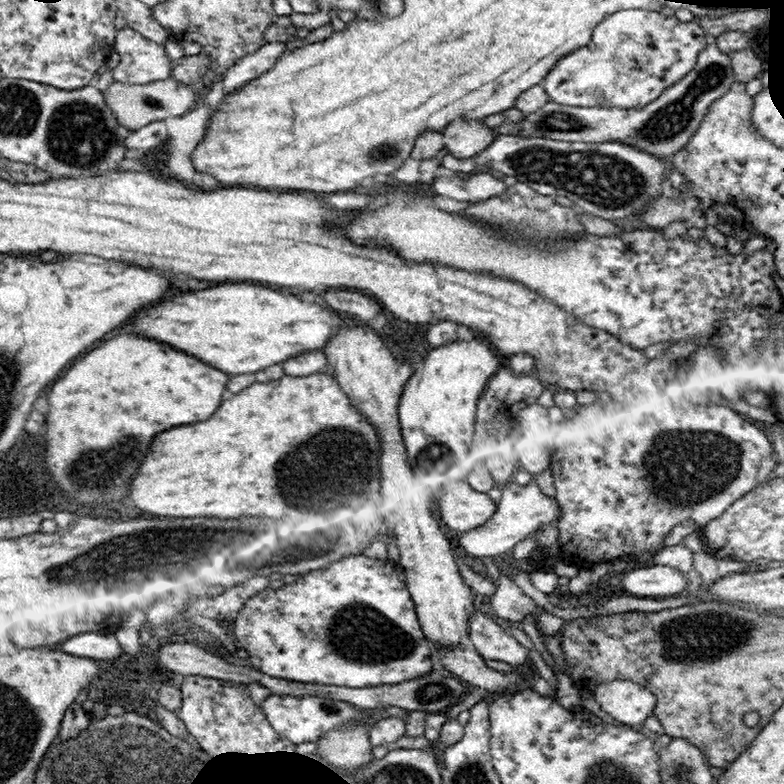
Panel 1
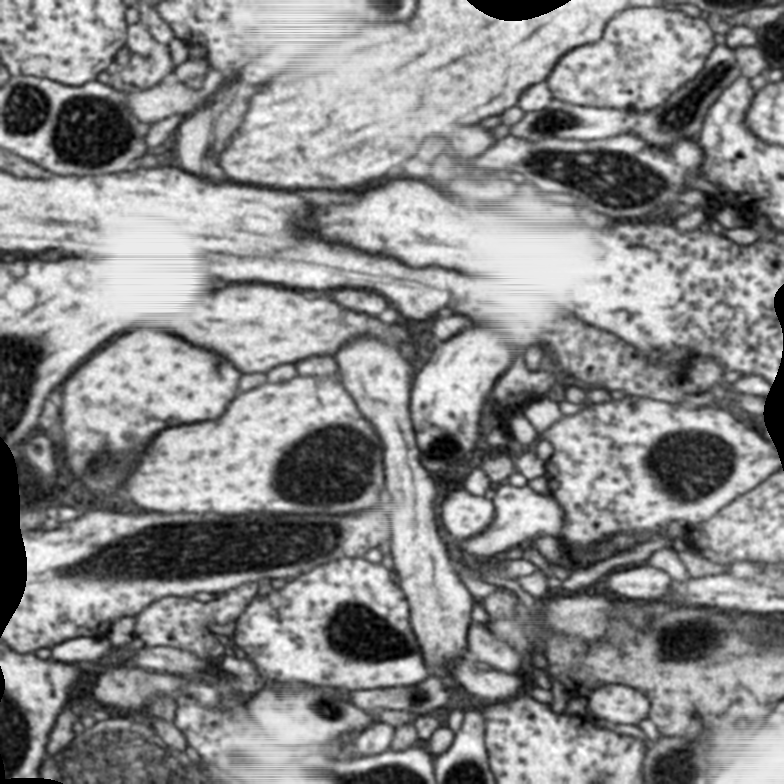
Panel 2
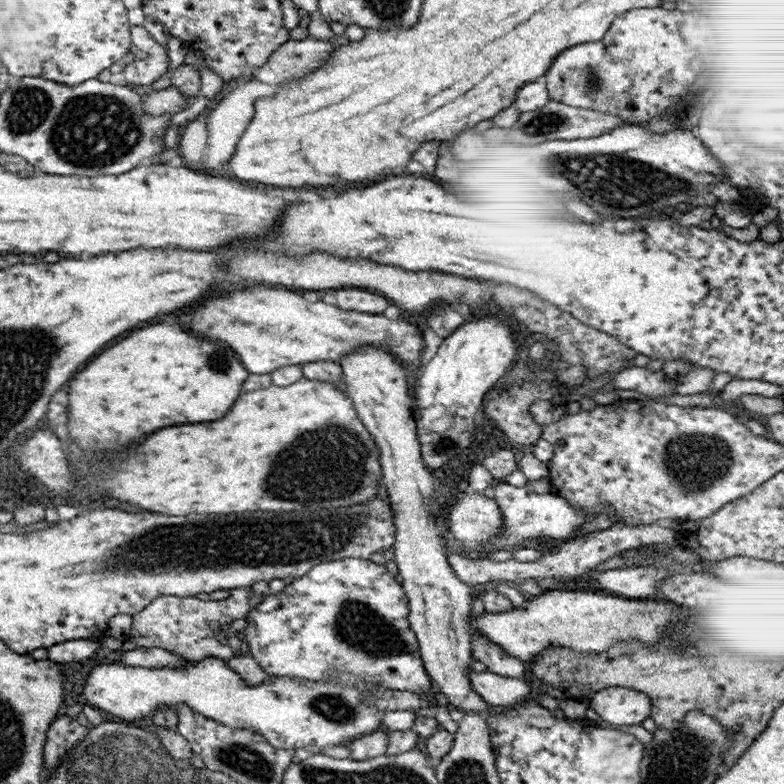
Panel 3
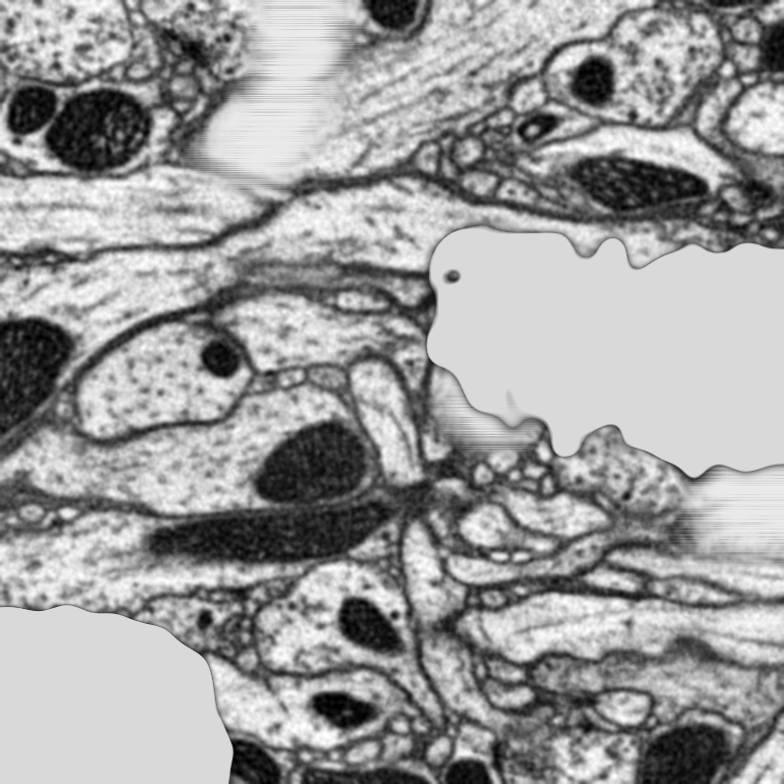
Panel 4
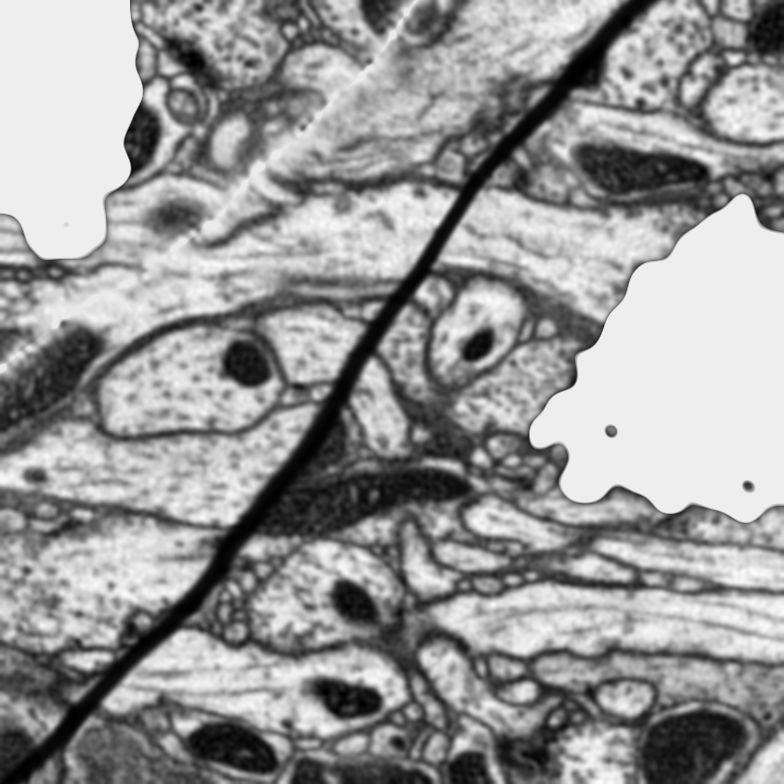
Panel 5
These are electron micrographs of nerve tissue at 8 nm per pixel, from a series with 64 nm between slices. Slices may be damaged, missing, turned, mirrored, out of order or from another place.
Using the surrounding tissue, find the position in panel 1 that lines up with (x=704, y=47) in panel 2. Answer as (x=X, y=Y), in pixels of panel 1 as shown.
(x=697, y=49)

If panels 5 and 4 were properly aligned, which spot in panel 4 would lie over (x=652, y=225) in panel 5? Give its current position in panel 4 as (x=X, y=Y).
(x=656, y=238)

